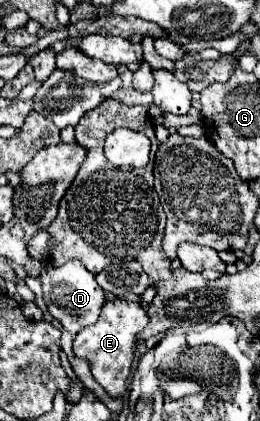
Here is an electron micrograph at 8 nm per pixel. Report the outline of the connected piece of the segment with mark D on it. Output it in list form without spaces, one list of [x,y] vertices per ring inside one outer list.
[[[68,261],[62,267],[44,265],[40,271],[40,281],[44,287],[44,301],[48,305],[50,315],[60,321],[60,325],[72,333],[78,335],[84,327],[96,323],[102,305],[106,303],[102,287],[96,283],[94,275],[86,271],[86,267],[80,261]]]

